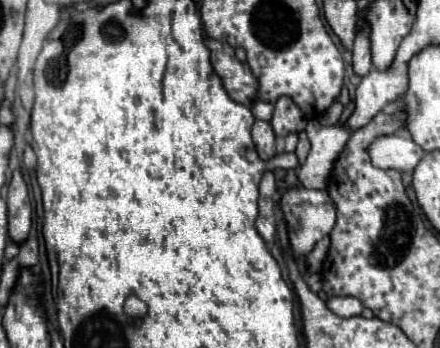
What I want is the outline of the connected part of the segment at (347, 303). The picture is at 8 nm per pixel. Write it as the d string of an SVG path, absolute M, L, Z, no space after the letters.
M329 297L327 307L331 311L335 311L335 315L339 315L343 319L351 319L351 317L355 317L355 315L359 315L363 311L361 301L355 299L355 297Z

